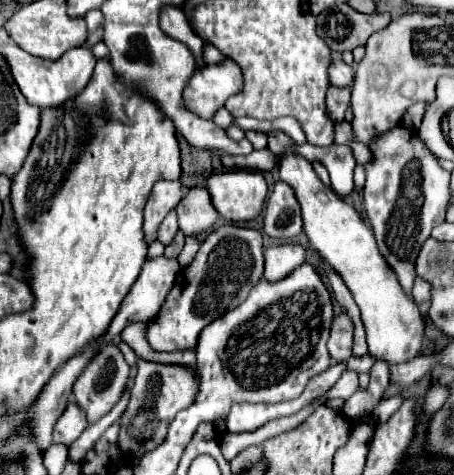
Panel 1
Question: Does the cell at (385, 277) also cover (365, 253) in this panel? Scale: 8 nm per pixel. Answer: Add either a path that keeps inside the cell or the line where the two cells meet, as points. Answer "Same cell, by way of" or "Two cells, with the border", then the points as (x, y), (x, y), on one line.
Same cell, by way of (370, 264)

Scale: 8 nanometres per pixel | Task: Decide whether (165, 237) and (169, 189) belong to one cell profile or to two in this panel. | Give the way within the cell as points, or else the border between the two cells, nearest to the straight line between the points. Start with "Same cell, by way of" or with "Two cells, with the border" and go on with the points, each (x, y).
Two cells, with the border (157, 239), (158, 227), (162, 224), (162, 221), (165, 219), (165, 216), (167, 216), (167, 214), (171, 210), (175, 209)

